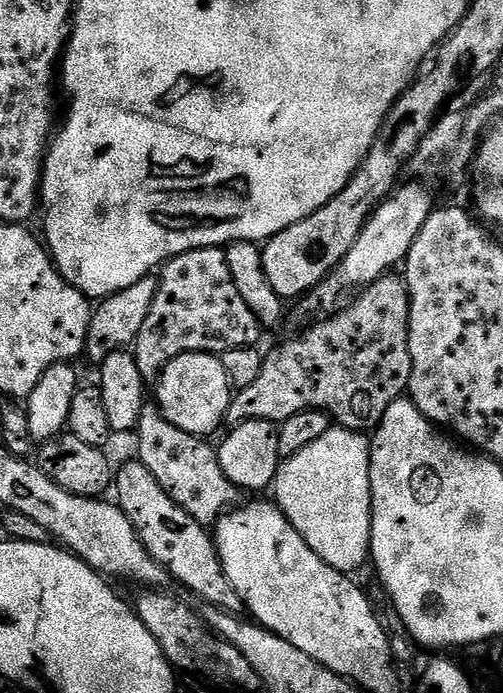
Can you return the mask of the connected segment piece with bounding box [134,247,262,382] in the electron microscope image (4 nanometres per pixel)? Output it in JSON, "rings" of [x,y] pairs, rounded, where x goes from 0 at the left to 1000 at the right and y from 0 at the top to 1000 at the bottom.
{"rings":[[[443,356],[378,361],[316,388],[310,429],[266,498],[274,534],[288,551],[308,550],[338,521],[372,508],[435,511],[519,495],[513,459],[505,459],[505,447],[473,424],[445,365]]]}

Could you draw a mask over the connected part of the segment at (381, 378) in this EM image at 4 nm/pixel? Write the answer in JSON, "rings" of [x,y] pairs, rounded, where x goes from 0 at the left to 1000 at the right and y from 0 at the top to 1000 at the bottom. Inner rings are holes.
{"rings":[[[773,395],[755,400],[755,403],[751,404],[742,404],[740,408],[730,411],[730,414],[726,414],[722,420],[718,420],[710,427],[716,429],[712,429],[710,433],[702,436],[702,439],[688,440],[686,444],[678,447],[678,450],[662,449],[658,453],[652,453],[662,453],[662,456],[652,456],[646,459],[646,462],[636,462],[630,465],[630,468],[616,469],[614,473],[606,476],[606,479],[596,479],[590,482],[590,485],[577,486],[575,491],[567,494],[567,496],[557,496],[551,499],[549,504],[543,505],[541,509],[531,509],[531,512],[525,514],[525,527],[521,528],[521,534],[513,540],[513,545],[505,545],[505,551],[497,551],[497,557],[489,557],[487,560],[475,561],[475,564],[471,564],[467,570],[463,570],[461,579],[457,580],[457,586],[453,587],[453,596],[449,599],[451,610],[455,613],[467,615],[473,612],[483,612],[487,606],[537,606],[543,609],[555,609],[567,606],[569,603],[584,603],[584,597],[592,597],[594,595],[606,595],[608,592],[616,592],[618,589],[630,589],[636,595],[652,596],[654,602],[658,602],[658,605],[666,608],[666,610],[678,618],[696,618],[702,620],[746,619],[748,613],[753,612],[755,606],[761,603],[763,593],[767,593],[769,589],[773,589],[779,582],[785,580],[785,577],[797,576],[797,573],[801,573],[811,564],[811,553],[815,551],[815,534],[819,532],[815,499],[811,498],[811,416],[805,413],[801,403],[797,403],[793,397]]]}

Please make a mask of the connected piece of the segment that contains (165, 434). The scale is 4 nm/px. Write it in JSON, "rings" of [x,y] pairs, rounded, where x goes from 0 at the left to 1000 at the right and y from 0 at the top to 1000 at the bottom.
{"rings":[[[288,582],[278,609],[268,619],[266,631],[278,639],[274,661],[314,690],[314,701],[378,742],[394,755],[408,759],[427,758],[447,739],[471,732],[481,722],[479,706],[455,696],[441,684],[437,654],[402,629],[388,629],[370,620],[354,620],[326,603],[308,582]]]}

